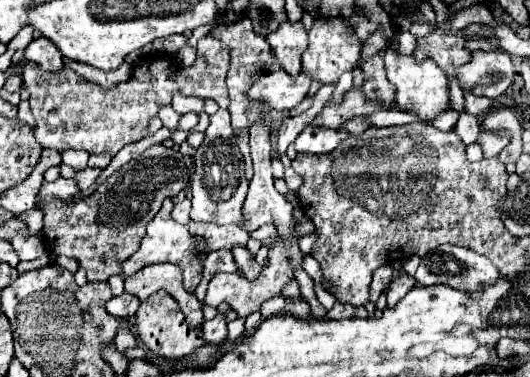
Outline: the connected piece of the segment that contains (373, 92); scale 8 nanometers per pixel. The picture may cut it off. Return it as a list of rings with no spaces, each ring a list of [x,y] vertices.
[[[380,50],[377,54],[364,62],[361,69],[364,72],[364,84],[362,94],[370,102],[382,104],[384,110],[390,110],[390,104],[394,102],[394,84],[388,82],[384,67],[384,54],[386,50]]]

